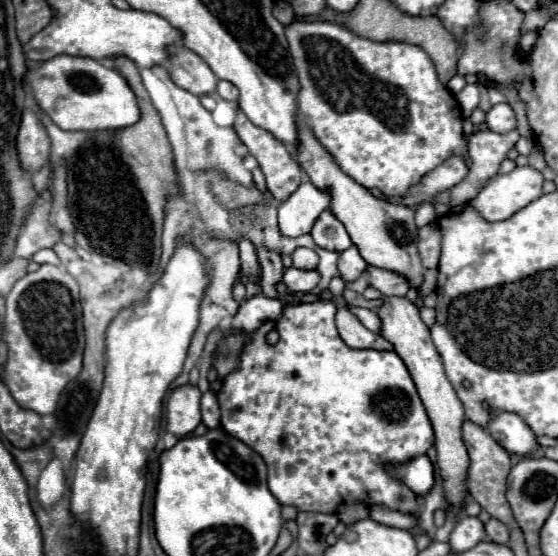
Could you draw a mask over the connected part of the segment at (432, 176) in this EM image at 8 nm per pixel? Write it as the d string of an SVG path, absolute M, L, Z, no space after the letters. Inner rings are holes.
M449 157L435 171L431 171L429 175L425 175L423 181L419 185L415 185L403 197L403 203L411 207L411 205L417 205L421 201L429 201L437 193L447 191L447 189L455 187L457 183L461 183L465 177L467 177L467 165L465 165L465 161L461 157Z

